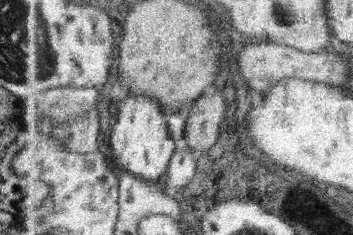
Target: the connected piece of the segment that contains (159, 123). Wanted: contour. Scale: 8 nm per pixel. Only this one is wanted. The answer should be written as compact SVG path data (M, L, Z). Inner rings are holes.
M128 93L119 107L117 122L110 133L110 146L115 164L129 174L145 180L159 180L167 177L171 159L178 145L168 127L168 115L162 104L149 95Z

